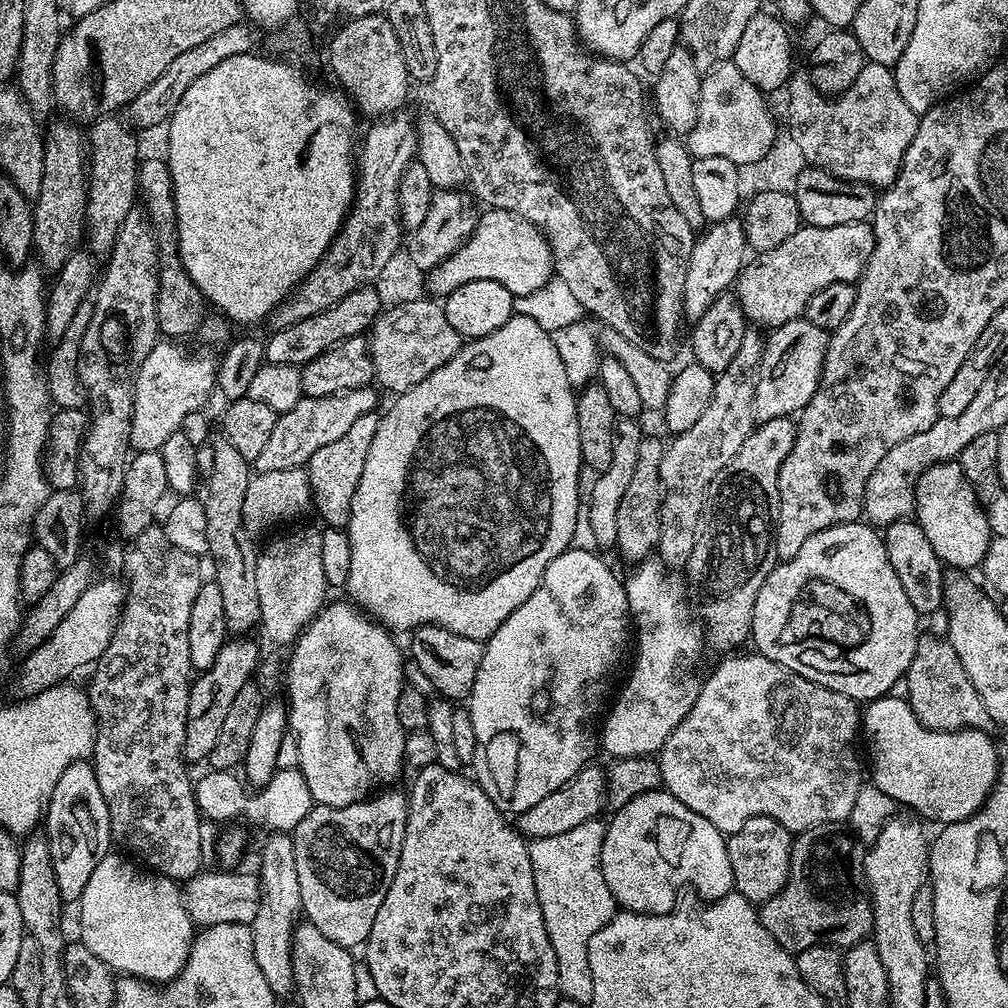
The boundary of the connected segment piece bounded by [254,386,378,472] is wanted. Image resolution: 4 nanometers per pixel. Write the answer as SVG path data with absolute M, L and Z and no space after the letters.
M375 387L355 388L329 396L304 396L294 406L294 410L281 412L277 415L276 425L270 433L262 454L254 461L256 472L269 472L270 470L282 470L283 468L304 468L308 459L330 442L335 442L346 434L347 428L362 414L370 414L377 411Z

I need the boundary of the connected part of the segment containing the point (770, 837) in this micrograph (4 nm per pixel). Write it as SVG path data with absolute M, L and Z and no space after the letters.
M765 816L750 818L742 825L742 830L731 833L727 842L733 889L757 906L774 898L788 877L793 839L793 833L788 832L782 822L774 822L774 818Z

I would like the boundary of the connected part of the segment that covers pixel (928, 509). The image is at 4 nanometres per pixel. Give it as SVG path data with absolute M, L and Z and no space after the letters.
M959 459L931 464L916 483L914 519L922 526L940 563L952 570L979 569L993 534L984 513L985 505L976 496L973 485L962 474Z

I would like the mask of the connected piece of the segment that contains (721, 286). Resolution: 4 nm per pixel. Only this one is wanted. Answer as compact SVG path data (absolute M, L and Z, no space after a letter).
M739 215L717 224L709 223L693 243L686 286L684 287L684 315L695 322L706 314L706 310L714 302L714 298L725 295L735 285L736 279L744 269L746 255L749 251L748 239L744 233L744 221Z

